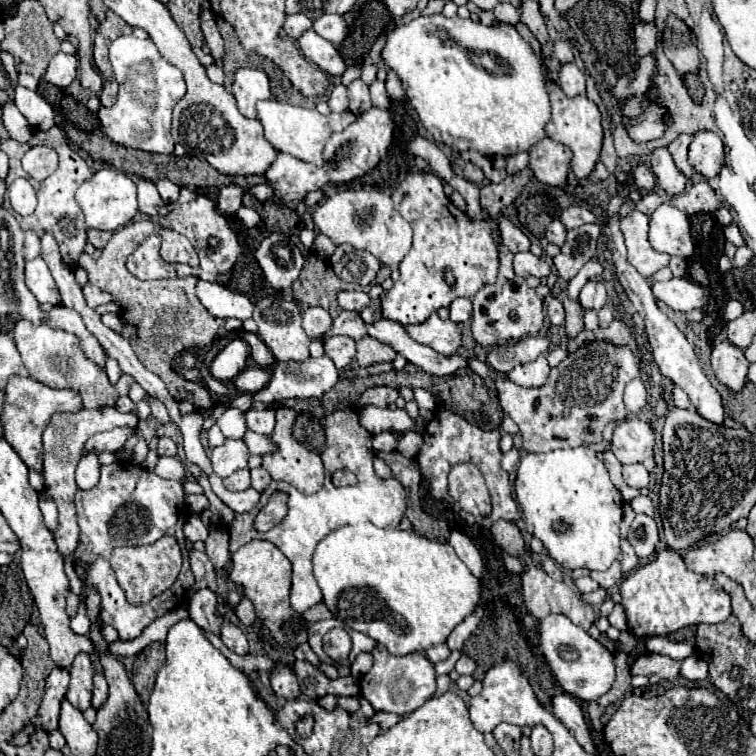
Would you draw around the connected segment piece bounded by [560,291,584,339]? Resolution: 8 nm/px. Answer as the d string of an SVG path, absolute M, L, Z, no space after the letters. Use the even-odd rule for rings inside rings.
M566 291L560 293L560 301L566 309L566 335L572 339L576 337L582 329L584 329L584 323L582 323L582 317L584 317L584 311L582 311L582 305L578 301L570 301Z

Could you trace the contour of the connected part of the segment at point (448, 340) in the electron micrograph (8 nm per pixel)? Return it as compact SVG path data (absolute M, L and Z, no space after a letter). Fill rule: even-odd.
M438 313L430 315L424 323L408 325L406 333L420 345L428 345L442 355L452 355L460 347L460 327L452 321L442 321Z

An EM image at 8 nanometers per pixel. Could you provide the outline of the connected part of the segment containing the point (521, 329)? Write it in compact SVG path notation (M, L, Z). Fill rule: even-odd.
M498 237L498 249L500 249L500 271L498 279L492 285L484 285L476 297L474 297L474 315L472 315L472 335L476 343L482 347L496 345L500 341L518 339L520 335L538 333L544 323L544 307L538 299L536 291L528 287L526 281L516 281L516 273L512 271L512 253L502 245Z

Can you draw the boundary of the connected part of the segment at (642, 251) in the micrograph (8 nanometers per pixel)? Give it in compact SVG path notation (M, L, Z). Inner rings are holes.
M634 209L630 215L620 219L620 231L624 233L624 243L628 247L628 261L640 275L652 277L668 265L670 255L654 251L648 243L648 217L644 213Z

